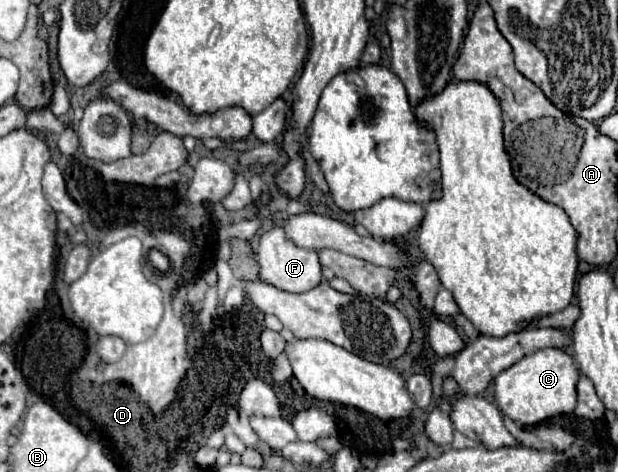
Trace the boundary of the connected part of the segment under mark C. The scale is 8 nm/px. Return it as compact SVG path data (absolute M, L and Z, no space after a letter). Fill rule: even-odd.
M559 348L537 350L495 376L495 402L507 418L523 426L533 426L557 414L571 414L577 404L577 376L575 360L567 352Z

